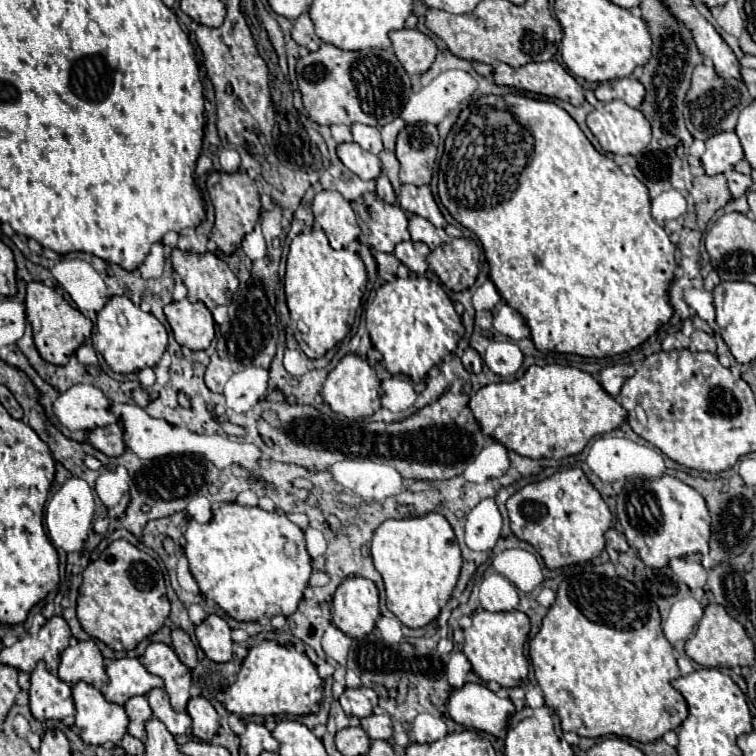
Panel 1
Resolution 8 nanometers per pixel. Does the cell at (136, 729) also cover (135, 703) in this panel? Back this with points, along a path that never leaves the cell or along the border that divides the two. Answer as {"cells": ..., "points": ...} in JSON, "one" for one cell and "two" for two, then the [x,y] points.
{"cells":"one","points":[[138,716]]}

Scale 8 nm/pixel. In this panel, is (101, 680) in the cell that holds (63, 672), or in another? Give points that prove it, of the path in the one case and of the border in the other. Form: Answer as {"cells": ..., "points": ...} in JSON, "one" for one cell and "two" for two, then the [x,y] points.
{"cells":"one","points":[[82,672]]}

